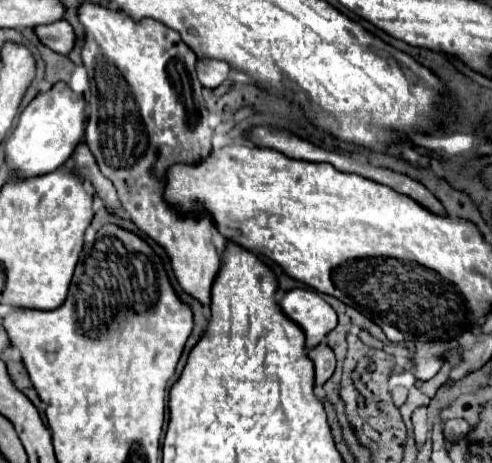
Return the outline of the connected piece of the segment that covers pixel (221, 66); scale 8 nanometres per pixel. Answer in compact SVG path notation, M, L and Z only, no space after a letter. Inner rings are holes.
M199 61L197 73L203 87L215 89L229 77L229 65L225 61Z

